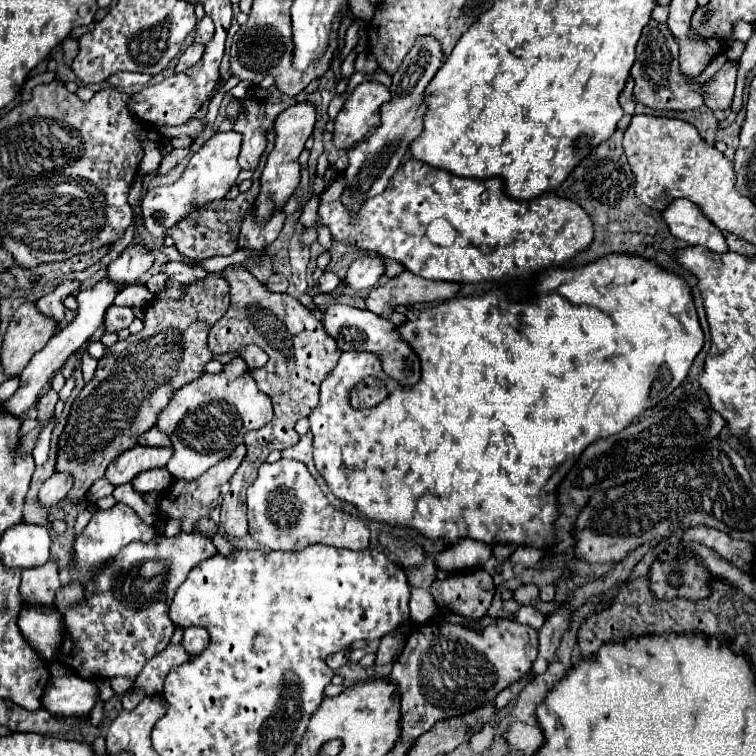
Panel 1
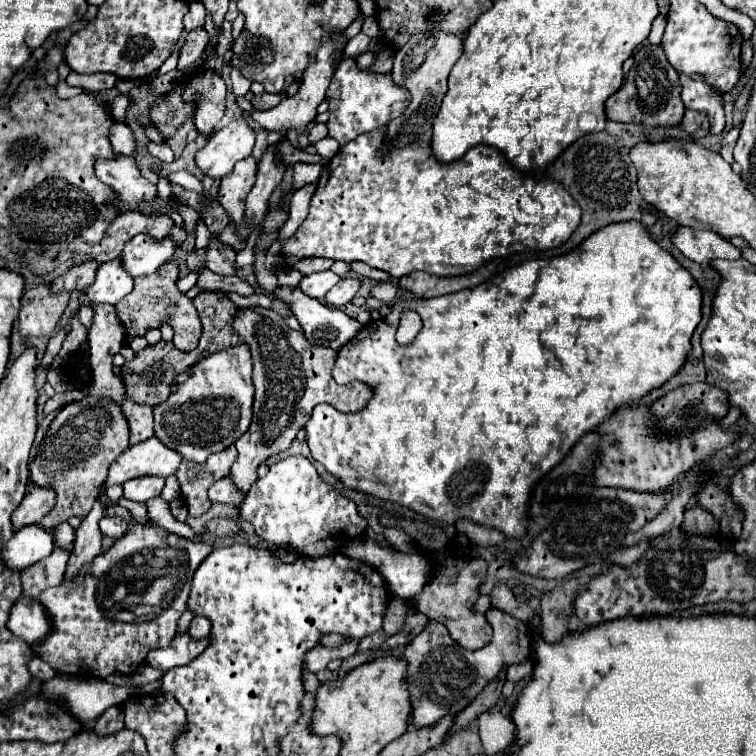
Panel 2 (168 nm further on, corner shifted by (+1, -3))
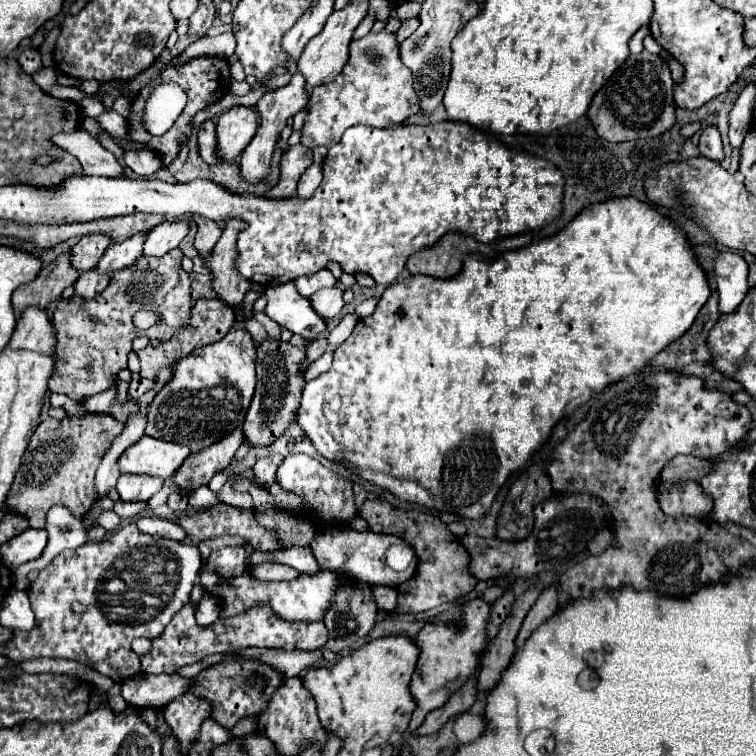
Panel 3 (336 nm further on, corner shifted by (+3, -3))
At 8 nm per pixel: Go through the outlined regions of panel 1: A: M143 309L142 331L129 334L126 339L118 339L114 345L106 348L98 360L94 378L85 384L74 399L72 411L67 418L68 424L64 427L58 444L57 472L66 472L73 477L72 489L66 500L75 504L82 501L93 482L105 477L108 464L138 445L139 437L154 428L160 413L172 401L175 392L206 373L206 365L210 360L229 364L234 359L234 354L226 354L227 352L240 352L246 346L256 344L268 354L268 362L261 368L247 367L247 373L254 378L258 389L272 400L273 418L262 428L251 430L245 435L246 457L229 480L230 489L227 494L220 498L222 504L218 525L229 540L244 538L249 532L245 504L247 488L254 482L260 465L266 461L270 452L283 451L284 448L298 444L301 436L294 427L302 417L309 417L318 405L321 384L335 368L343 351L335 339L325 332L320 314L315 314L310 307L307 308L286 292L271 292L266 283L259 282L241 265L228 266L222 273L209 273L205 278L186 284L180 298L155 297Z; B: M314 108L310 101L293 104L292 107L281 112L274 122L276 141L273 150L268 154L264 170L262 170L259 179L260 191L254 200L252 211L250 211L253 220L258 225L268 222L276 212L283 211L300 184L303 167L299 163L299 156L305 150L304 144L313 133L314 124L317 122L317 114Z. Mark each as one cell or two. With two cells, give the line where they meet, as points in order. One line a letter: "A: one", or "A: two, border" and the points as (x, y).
A: two, border (222, 272), (229, 287), (228, 307), (209, 328), (206, 344), (215, 355), (225, 354)
B: one

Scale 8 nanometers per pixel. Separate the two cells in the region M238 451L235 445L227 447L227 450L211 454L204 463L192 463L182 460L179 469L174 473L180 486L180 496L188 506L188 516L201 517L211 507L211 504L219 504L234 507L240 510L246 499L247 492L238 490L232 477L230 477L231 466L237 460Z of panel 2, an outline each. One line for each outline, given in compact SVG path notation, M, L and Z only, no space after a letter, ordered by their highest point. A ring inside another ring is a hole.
M235 445L227 450L211 454L204 463L192 463L182 460L174 473L180 486L180 496L188 506L188 516L201 517L211 507L208 490L215 481L230 476L231 466L237 460Z
M230 476L215 481L208 490L209 502L234 507L237 510L240 510L246 496L247 492L238 490Z

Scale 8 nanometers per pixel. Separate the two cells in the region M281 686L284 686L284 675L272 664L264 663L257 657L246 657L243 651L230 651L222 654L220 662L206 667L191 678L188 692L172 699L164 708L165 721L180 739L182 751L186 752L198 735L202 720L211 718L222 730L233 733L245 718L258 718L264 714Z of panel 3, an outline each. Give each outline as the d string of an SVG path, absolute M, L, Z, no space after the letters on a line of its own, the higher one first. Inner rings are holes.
M230 651L222 654L220 662L191 678L188 693L210 703L210 718L225 732L233 733L245 718L258 718L264 714L281 686L284 686L284 675L272 664L264 663L257 657L246 657L243 651Z
M186 692L168 703L164 715L170 730L180 739L182 751L186 752L198 735L202 720L210 718L210 703Z

